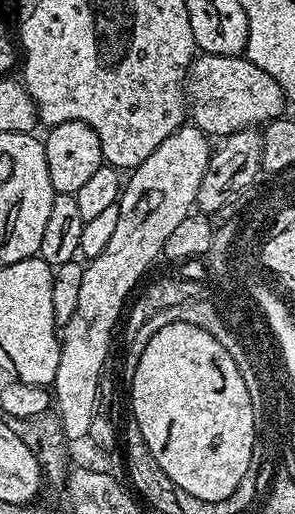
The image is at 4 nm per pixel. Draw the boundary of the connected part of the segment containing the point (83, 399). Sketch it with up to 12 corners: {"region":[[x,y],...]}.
{"region":[[184,124],[130,171],[83,267],[53,406],[87,433],[111,333],[196,205],[213,151]]}

